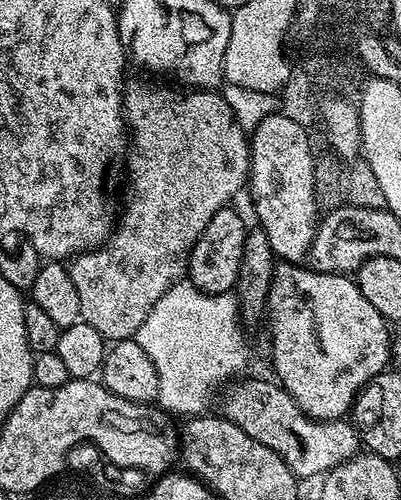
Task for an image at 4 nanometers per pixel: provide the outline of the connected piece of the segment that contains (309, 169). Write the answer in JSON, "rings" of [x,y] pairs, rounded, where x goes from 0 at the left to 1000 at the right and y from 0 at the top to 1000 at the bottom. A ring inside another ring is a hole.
{"rings":[[[708,228],[666,232],[623,266],[623,406],[636,408],[643,454],[656,456],[678,500],[713,526],[753,530],[781,492],[800,430],[783,386],[783,324],[776,272],[753,246]]]}

